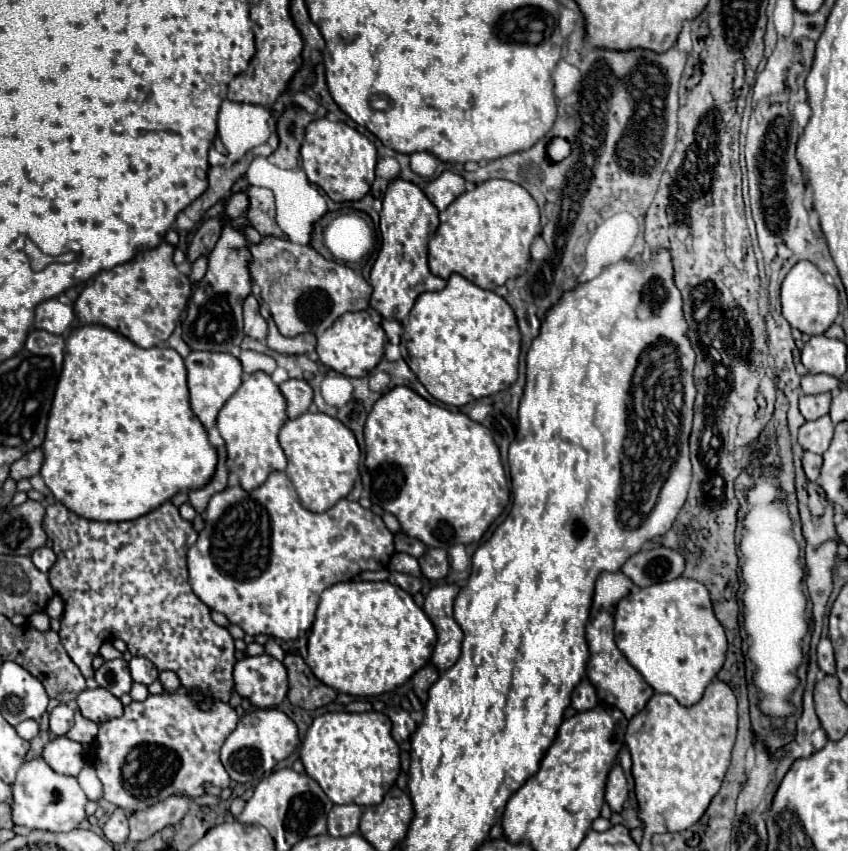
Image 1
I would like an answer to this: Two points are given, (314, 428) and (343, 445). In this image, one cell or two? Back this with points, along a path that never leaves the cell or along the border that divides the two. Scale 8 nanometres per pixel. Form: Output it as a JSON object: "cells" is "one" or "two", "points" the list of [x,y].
{"cells":"one","points":[[332,427]]}

